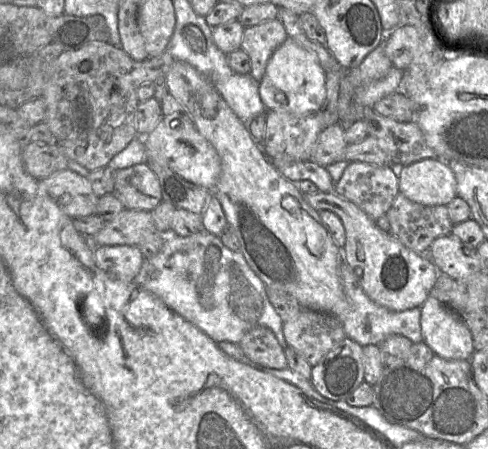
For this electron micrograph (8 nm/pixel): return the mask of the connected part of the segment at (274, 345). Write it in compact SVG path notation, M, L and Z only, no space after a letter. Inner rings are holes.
M258 327L249 331L238 345L244 355L256 364L277 370L288 368L283 347L268 328Z

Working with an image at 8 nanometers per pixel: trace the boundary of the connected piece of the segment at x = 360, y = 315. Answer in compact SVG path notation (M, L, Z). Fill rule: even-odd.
M344 261L339 268L341 285L348 301L348 314L342 318L342 326L346 337L360 346L380 345L391 335L400 335L413 343L423 341L420 325L421 309L419 307L395 312L372 302L359 285L353 269Z

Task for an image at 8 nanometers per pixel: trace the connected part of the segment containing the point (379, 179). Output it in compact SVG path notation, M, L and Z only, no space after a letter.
M348 162L333 192L354 203L375 222L400 194L398 172L386 165Z

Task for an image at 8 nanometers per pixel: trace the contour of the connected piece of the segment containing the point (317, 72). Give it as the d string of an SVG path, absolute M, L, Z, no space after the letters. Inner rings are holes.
M287 38L270 57L259 83L259 95L267 110L305 116L322 110L326 102L326 74L318 58Z

